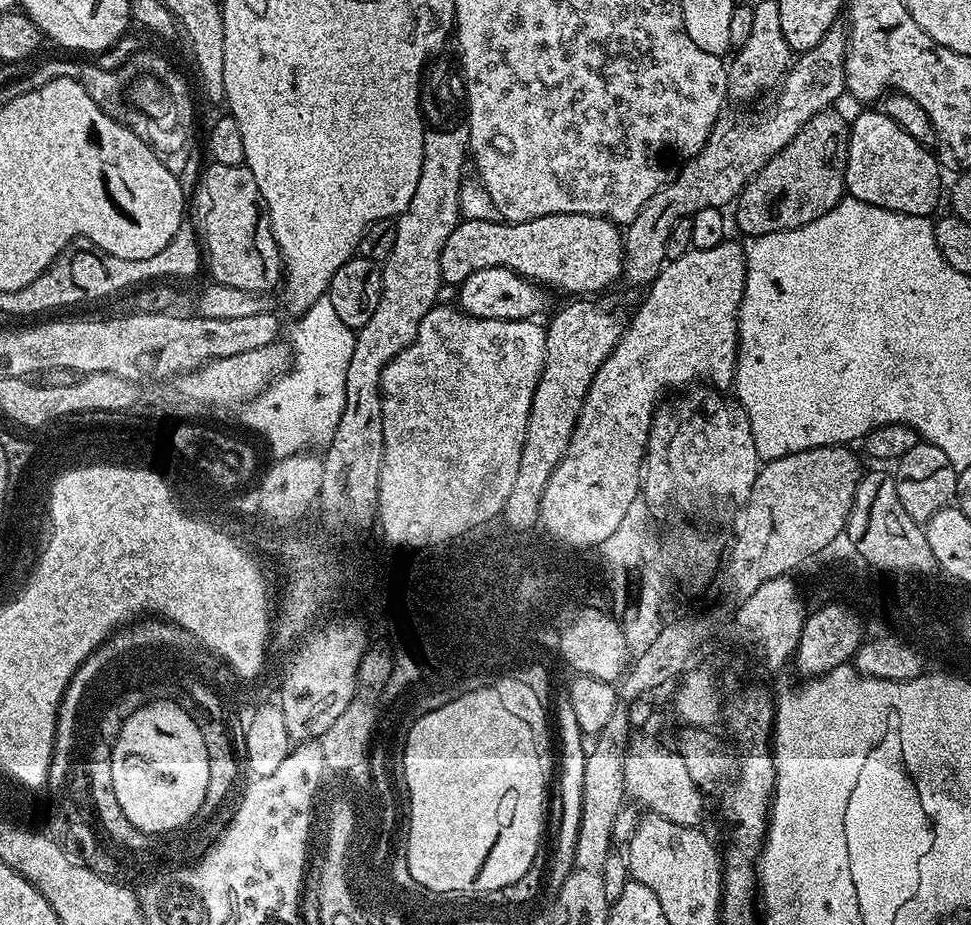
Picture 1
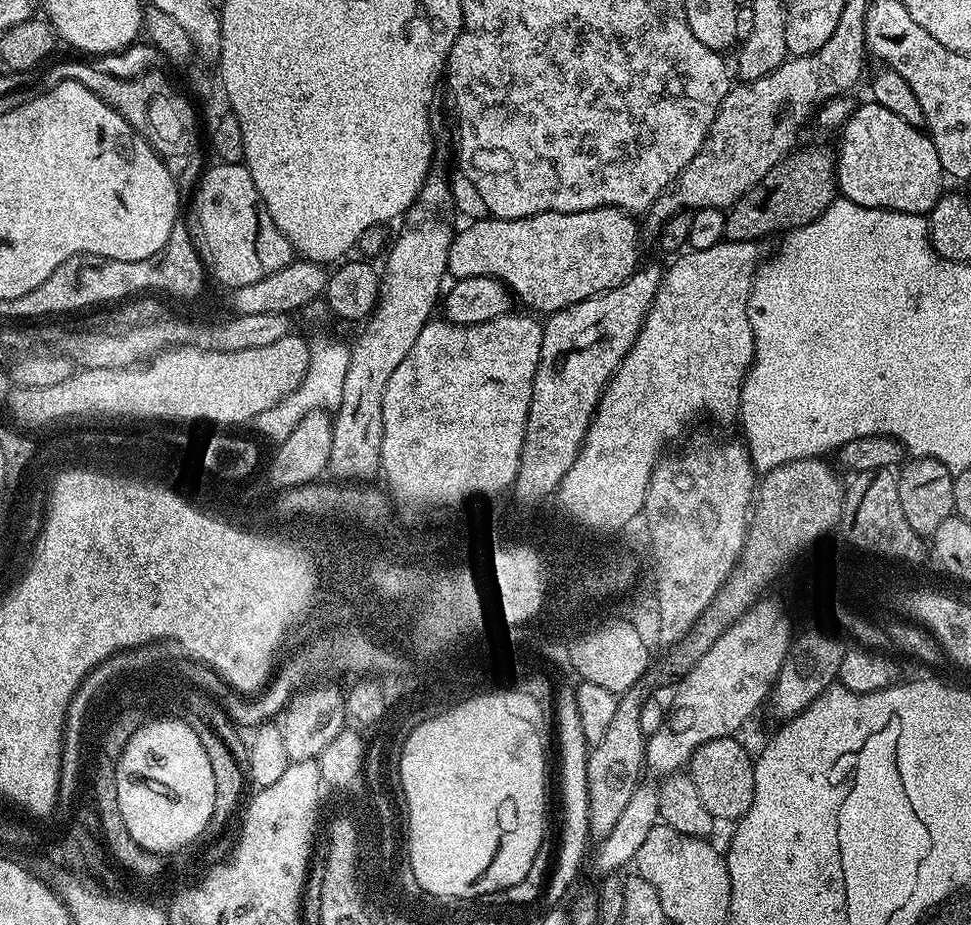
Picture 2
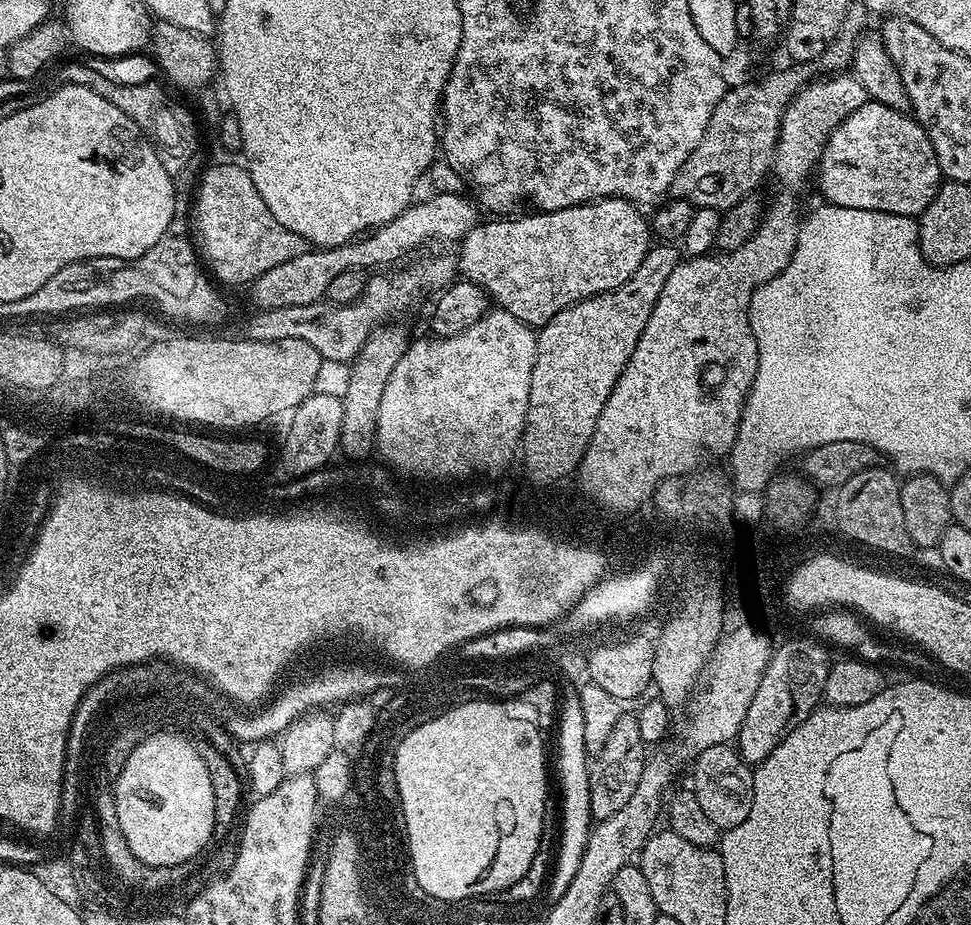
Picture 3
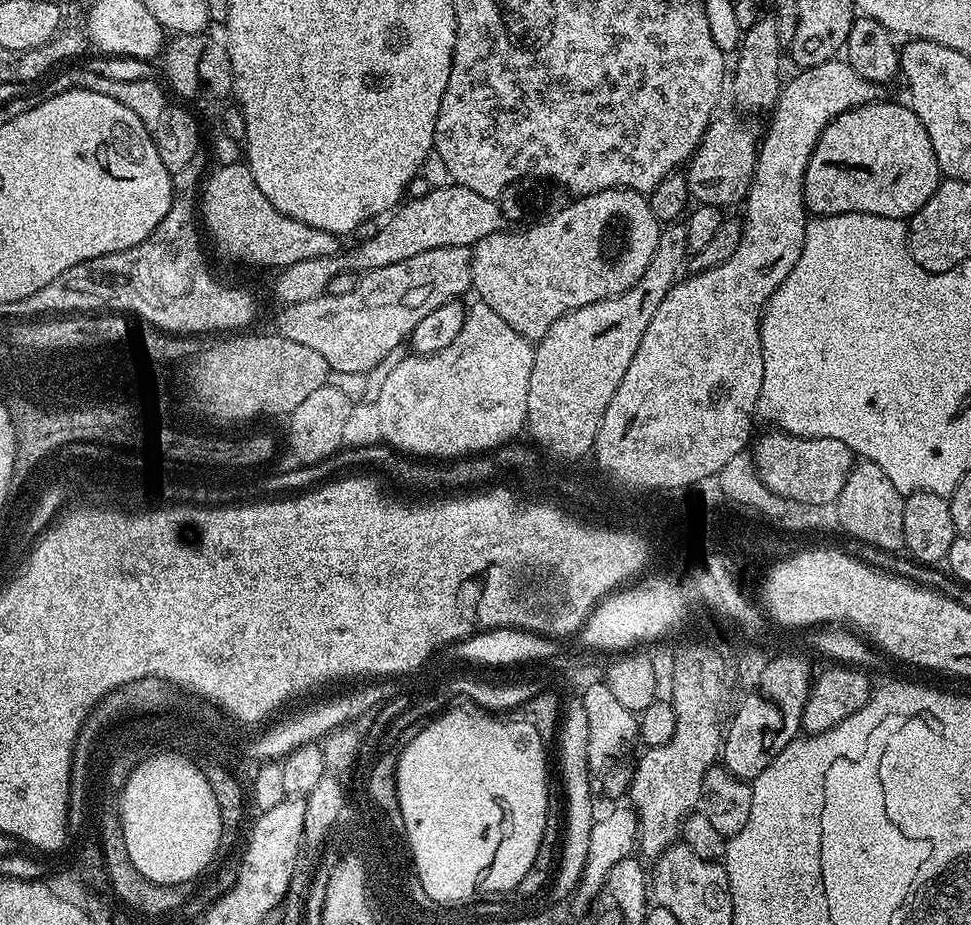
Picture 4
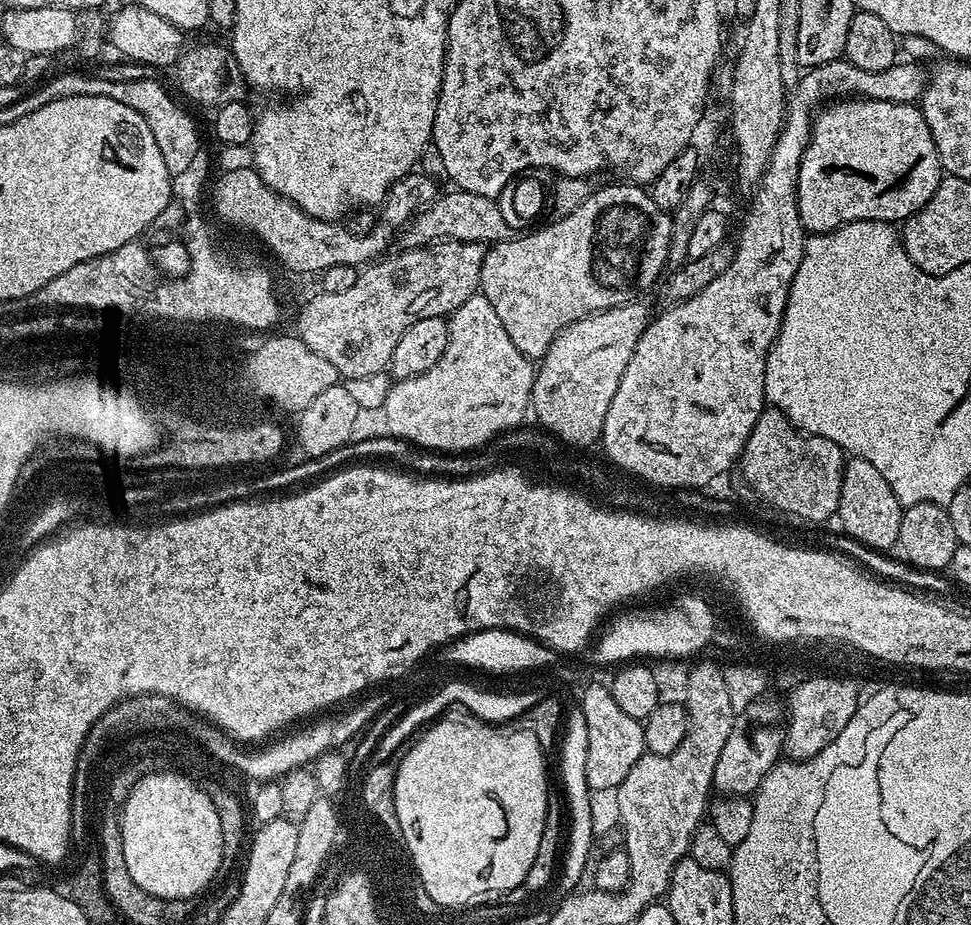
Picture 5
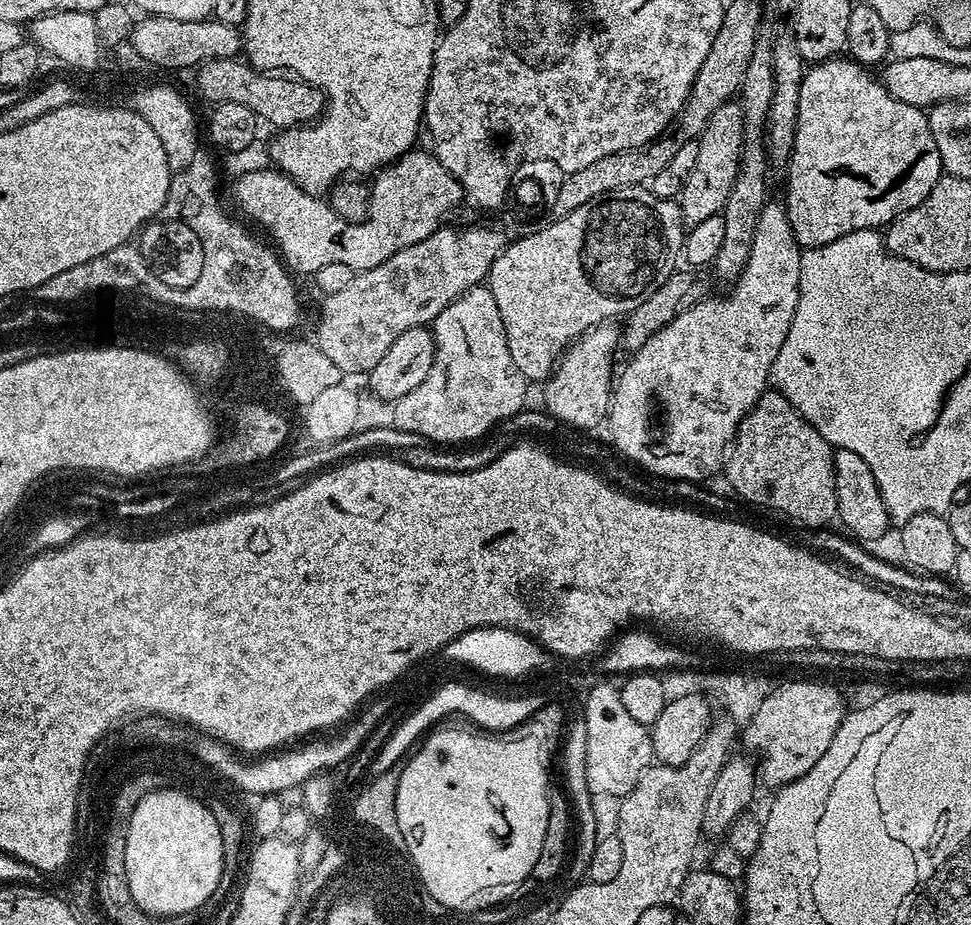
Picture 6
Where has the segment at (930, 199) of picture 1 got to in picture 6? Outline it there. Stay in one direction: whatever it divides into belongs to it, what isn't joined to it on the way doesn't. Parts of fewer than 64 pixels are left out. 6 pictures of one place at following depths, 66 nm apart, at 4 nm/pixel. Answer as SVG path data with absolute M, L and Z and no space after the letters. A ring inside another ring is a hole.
M833 58L813 63L805 71L802 78L802 86L798 94L796 137L792 147L792 157L789 158L786 169L786 175L788 175L786 207L790 226L794 230L794 238L800 244L801 249L807 250L826 246L826 242L834 242L854 230L883 229L893 220L899 218L906 210L914 210L914 206L918 206L918 202L922 202L922 198L926 198L926 194L930 194L930 190L934 190L934 186L940 181L942 175L940 155L938 154L938 146L934 143L934 134L930 134L925 109L906 106L906 102L898 102L898 98L894 98L888 93L879 79L875 75L871 76L868 72L871 71L865 65L857 64L851 58Z

